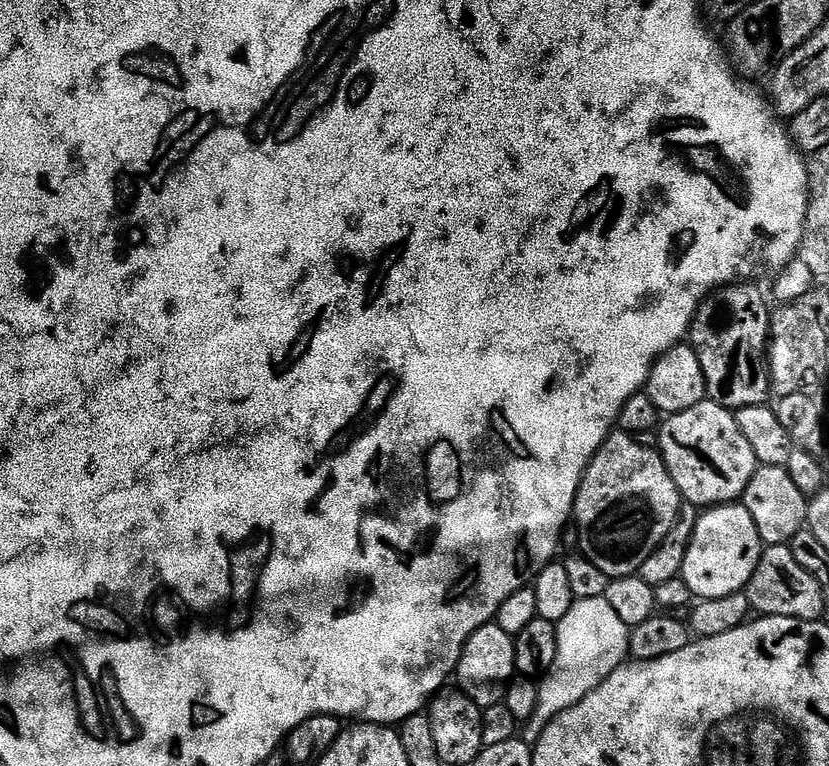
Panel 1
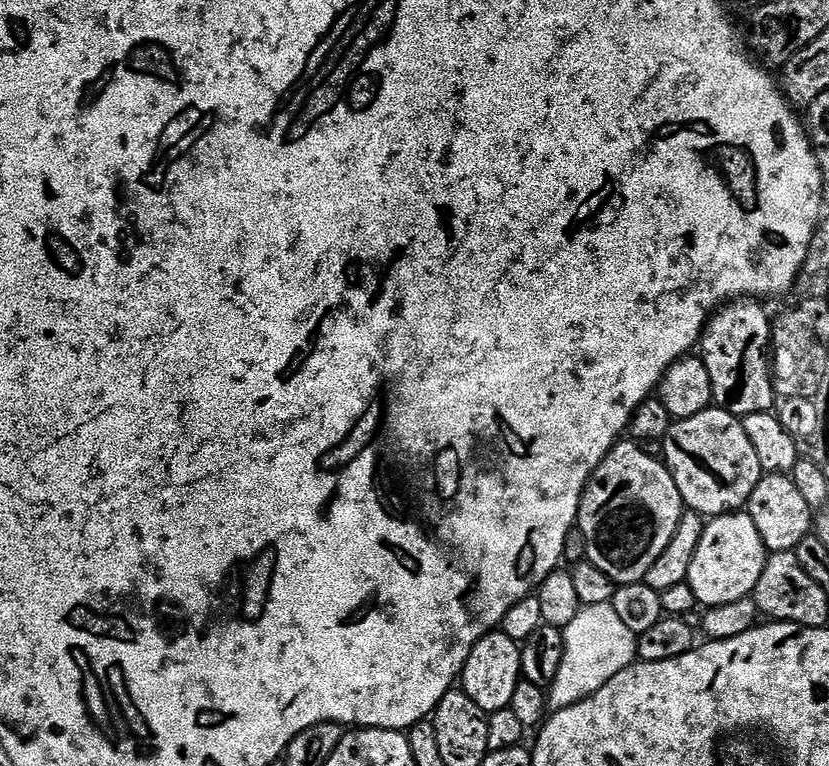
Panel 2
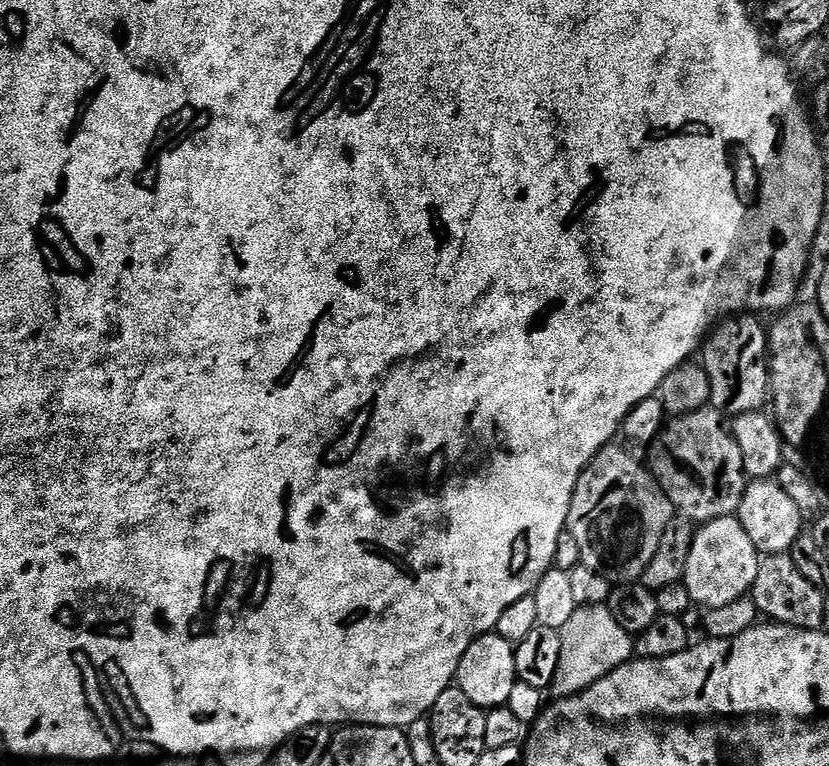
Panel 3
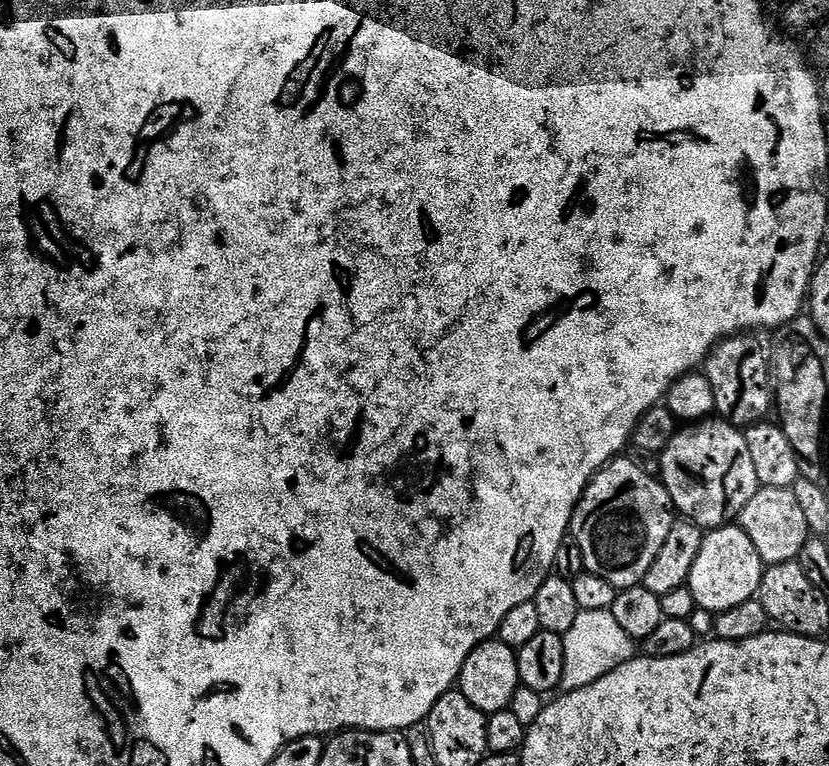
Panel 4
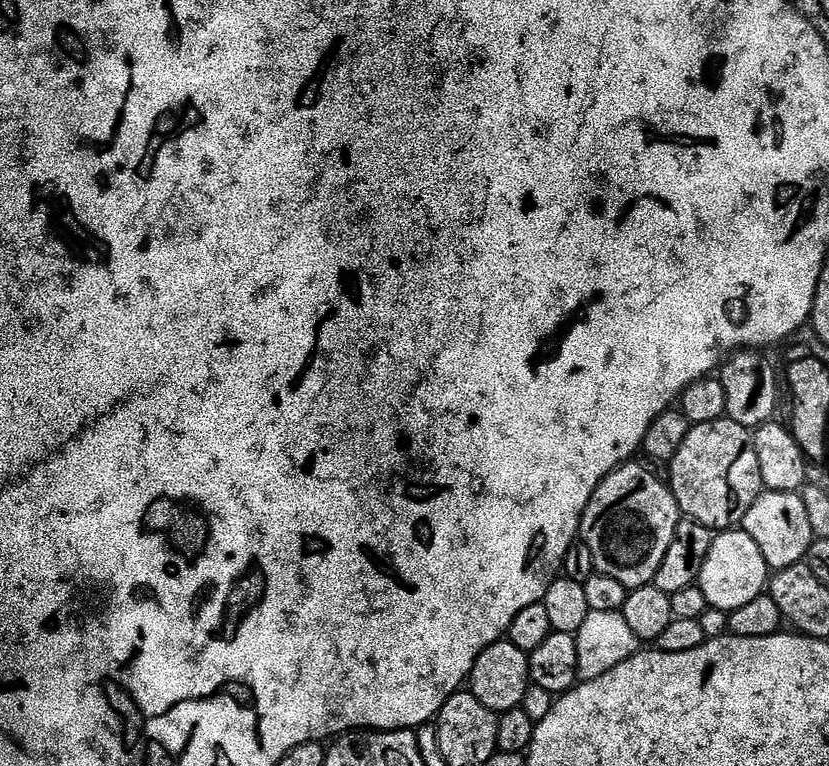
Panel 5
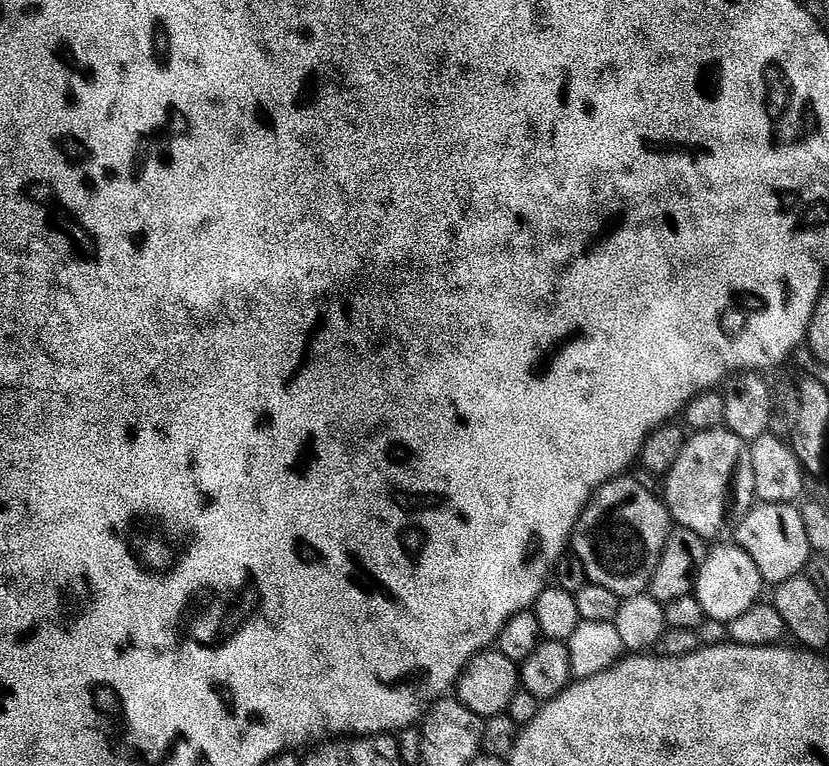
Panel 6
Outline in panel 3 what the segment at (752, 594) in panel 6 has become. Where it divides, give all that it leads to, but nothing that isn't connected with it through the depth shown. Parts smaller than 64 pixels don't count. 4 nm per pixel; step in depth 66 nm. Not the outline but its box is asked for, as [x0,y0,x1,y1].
[682,515,762,609]

